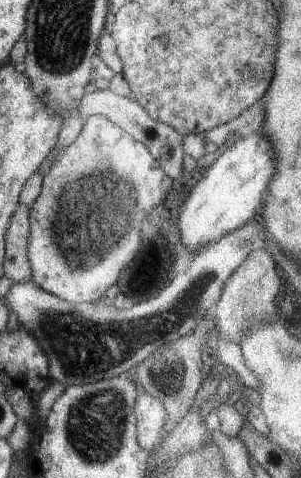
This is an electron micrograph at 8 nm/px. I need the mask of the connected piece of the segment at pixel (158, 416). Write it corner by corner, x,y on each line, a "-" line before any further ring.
139,390
133,411
136,417
136,438
139,447
150,453
150,449
160,436
166,416
165,408
156,397

